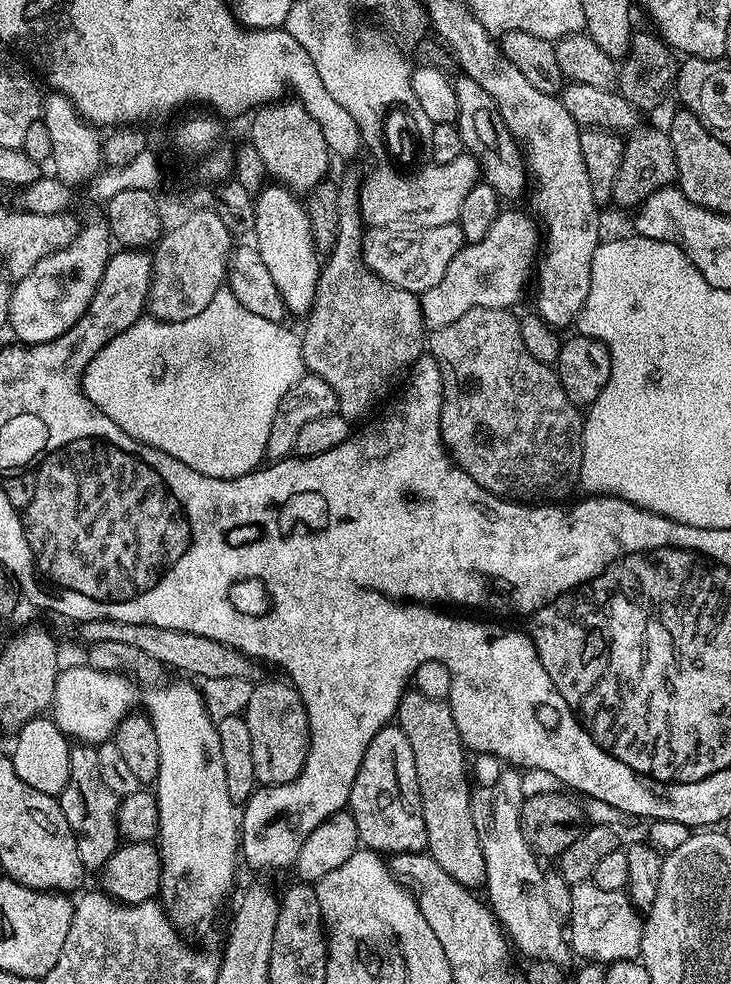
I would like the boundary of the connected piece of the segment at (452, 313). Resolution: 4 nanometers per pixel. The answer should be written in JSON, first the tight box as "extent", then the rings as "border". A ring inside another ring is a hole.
{"extent":[419,211,542,329],"border":[[[501,211],[490,230],[486,230],[486,238],[465,243],[464,248],[454,254],[450,266],[446,266],[442,282],[419,293],[425,329],[450,326],[450,322],[458,322],[458,318],[471,308],[511,309],[512,304],[523,298],[524,287],[527,284],[529,287],[542,248],[541,229],[537,221],[524,212]]]}

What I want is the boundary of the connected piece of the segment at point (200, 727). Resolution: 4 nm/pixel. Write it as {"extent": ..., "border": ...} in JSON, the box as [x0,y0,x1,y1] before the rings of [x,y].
{"extent":[144,682,241,934],"border":[[[169,682],[161,683],[159,686],[153,687],[151,690],[145,691],[148,692],[144,696],[144,704],[148,707],[148,716],[147,719],[150,721],[152,725],[152,729],[154,730],[154,734],[158,738],[158,758],[160,761],[158,762],[158,774],[156,775],[154,781],[154,793],[156,795],[157,808],[160,811],[158,814],[158,824],[159,824],[159,835],[158,835],[158,847],[160,850],[160,890],[158,893],[159,903],[162,905],[164,912],[167,914],[168,919],[171,920],[174,927],[177,928],[181,933],[189,934],[188,932],[192,932],[195,928],[200,928],[203,924],[208,924],[212,919],[216,916],[216,911],[220,908],[220,903],[223,902],[224,899],[228,896],[228,891],[232,888],[232,883],[236,880],[236,860],[238,864],[238,857],[241,855],[240,851],[240,825],[238,823],[238,808],[237,805],[232,803],[232,799],[230,798],[230,790],[226,790],[226,766],[222,766],[222,746],[220,745],[220,739],[218,738],[218,727],[214,723],[211,716],[208,715],[208,711],[206,710],[206,706],[204,705],[204,700],[200,696],[199,687],[195,683],[192,684],[168,684]]]}

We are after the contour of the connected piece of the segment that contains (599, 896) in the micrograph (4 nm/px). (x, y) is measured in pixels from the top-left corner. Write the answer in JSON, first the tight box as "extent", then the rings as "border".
{"extent":[570,882,642,966],"border":[[[585,882],[571,885],[572,928],[570,924],[570,948],[584,962],[595,962],[601,966],[618,960],[636,960],[642,942],[642,920],[637,909],[624,892],[602,890],[596,884]]]}

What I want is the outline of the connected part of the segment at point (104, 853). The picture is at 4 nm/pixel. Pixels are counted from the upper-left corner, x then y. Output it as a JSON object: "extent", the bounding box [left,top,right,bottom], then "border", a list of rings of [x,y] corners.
{"extent":[58,742,122,869],"border":[[[83,742],[73,743],[70,747],[70,778],[58,797],[62,814],[70,822],[76,836],[78,858],[85,869],[103,869],[104,863],[114,854],[122,837],[116,824],[118,797],[100,780],[96,766],[96,748]]]}

